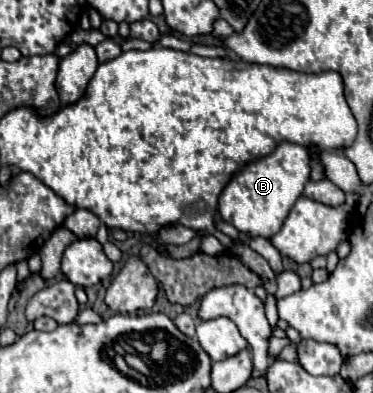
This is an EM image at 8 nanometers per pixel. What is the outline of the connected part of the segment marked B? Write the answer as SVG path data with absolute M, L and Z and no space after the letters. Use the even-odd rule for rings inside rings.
M284 140L272 150L272 154L248 162L242 170L238 170L232 176L232 180L224 186L218 198L220 216L226 222L232 222L240 232L270 238L280 230L282 222L286 220L290 208L302 194L308 180L310 180L310 156L306 148Z

